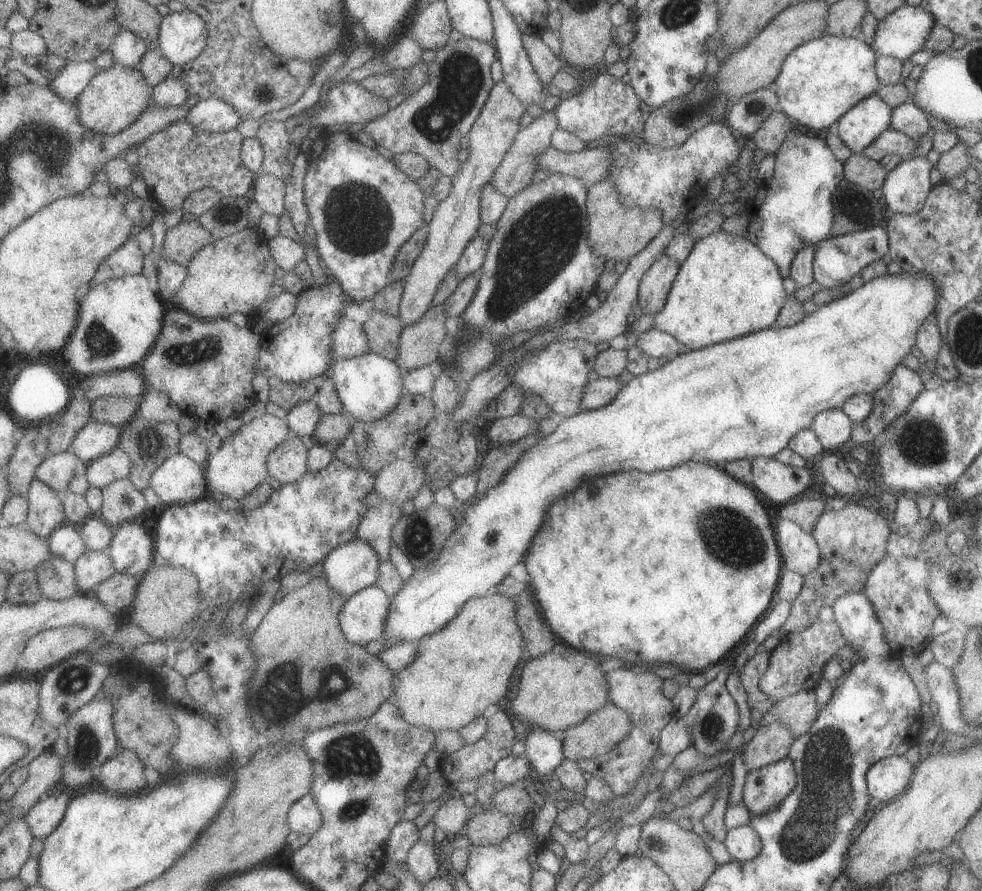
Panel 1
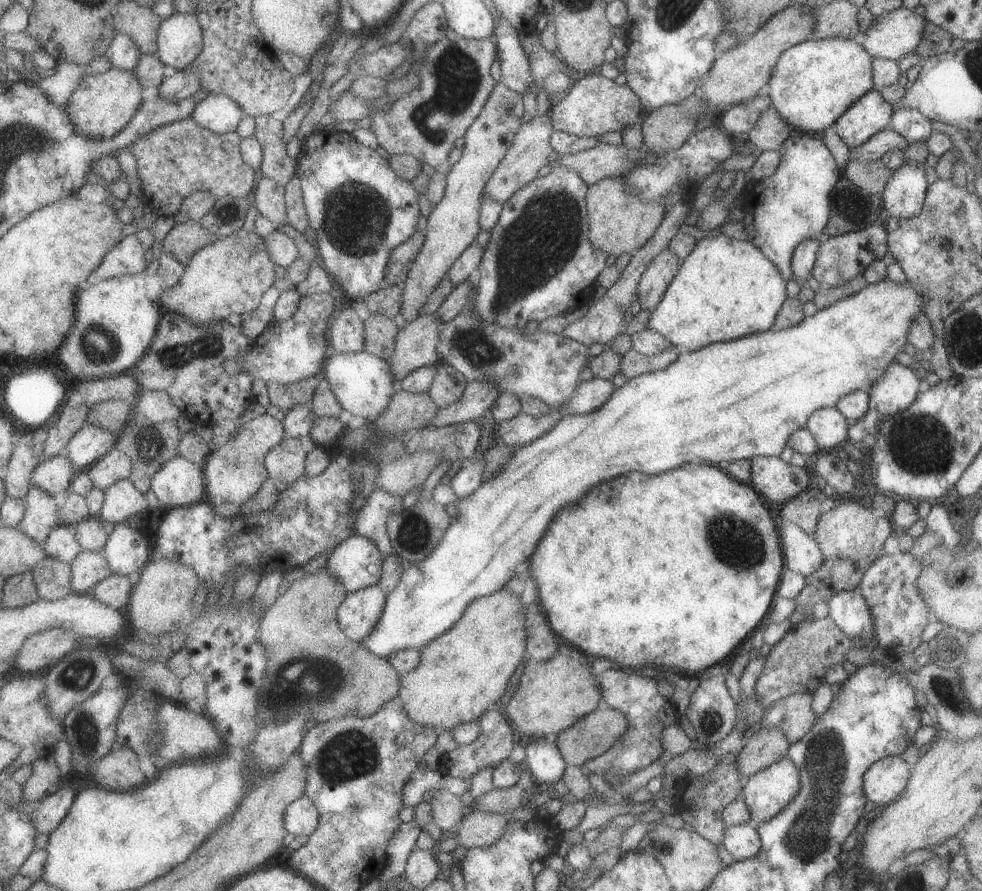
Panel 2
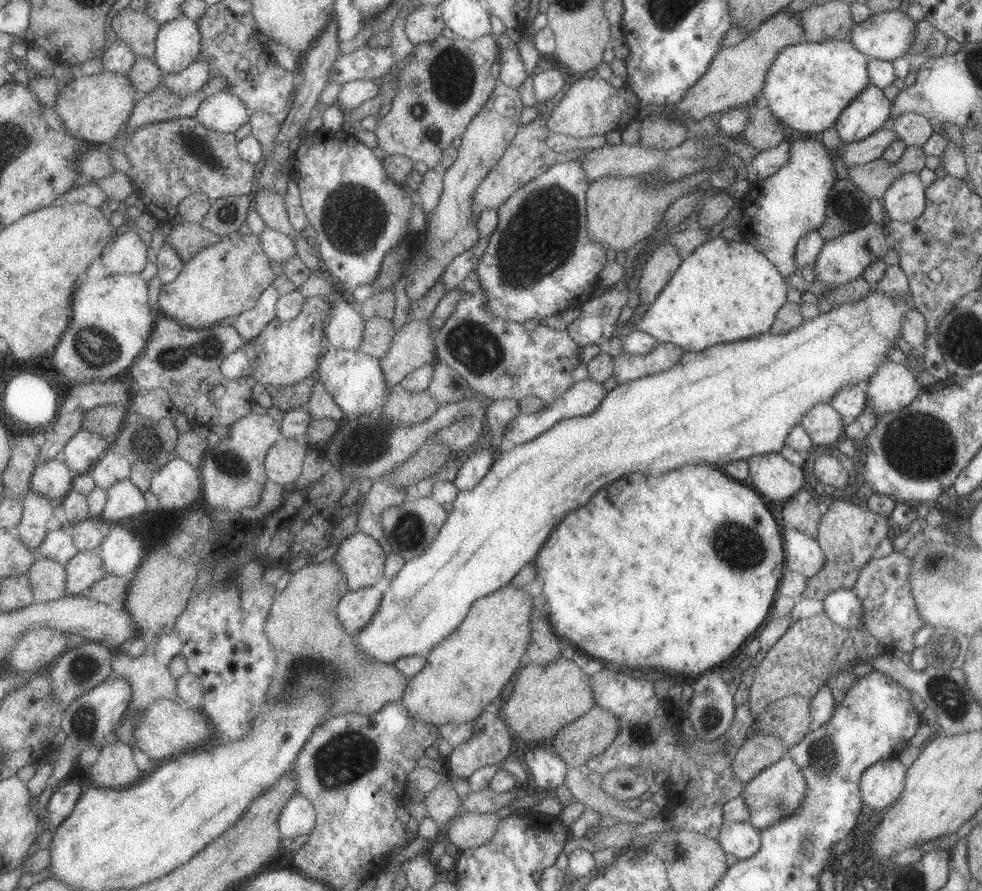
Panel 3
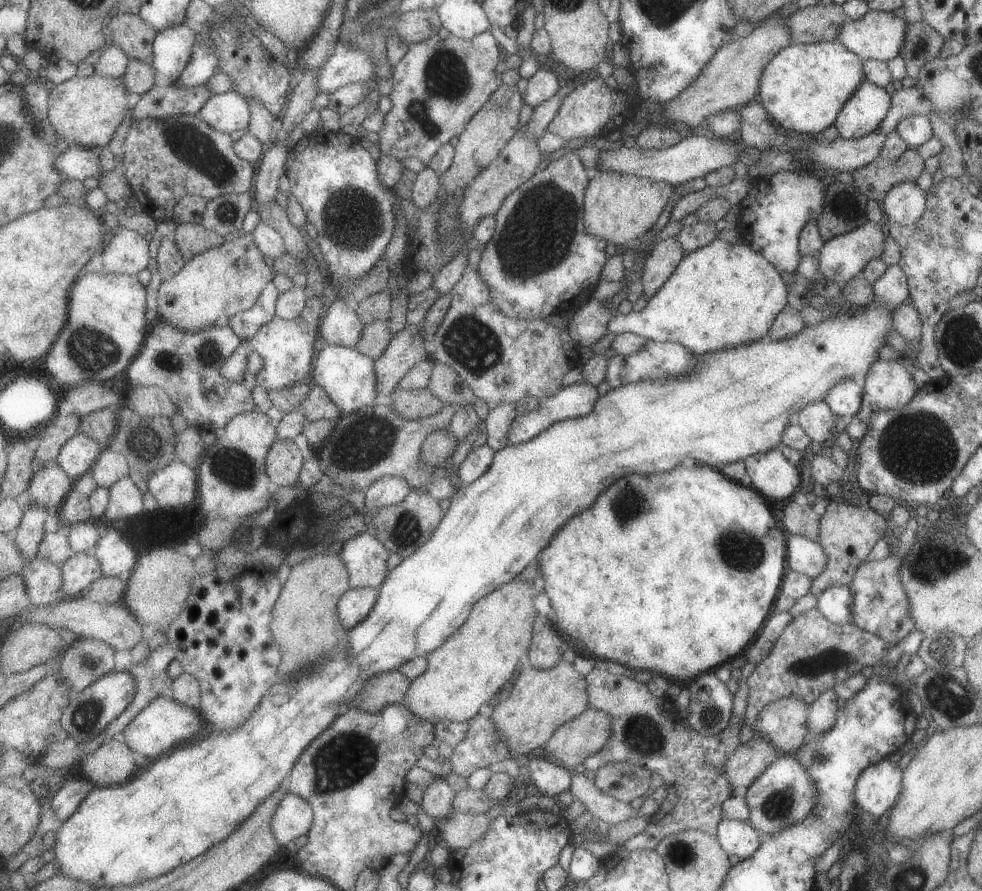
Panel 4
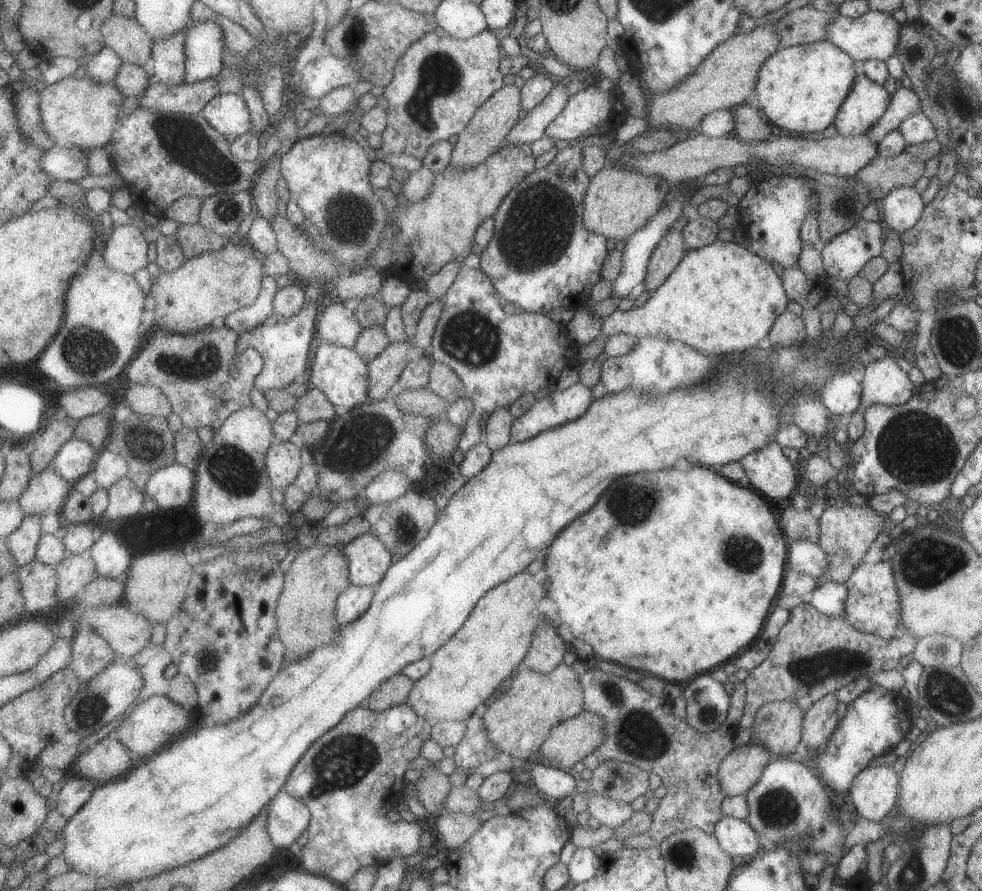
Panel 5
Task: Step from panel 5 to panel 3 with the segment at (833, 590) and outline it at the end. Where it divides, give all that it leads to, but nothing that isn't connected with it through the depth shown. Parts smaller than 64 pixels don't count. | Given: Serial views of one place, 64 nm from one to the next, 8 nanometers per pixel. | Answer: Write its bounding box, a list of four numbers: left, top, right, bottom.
[822,589,864,630]

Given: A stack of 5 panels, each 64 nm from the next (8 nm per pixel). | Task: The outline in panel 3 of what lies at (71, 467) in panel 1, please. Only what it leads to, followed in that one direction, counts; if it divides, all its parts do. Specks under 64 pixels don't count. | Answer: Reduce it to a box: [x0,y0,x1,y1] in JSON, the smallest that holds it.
[32,458,74,502]

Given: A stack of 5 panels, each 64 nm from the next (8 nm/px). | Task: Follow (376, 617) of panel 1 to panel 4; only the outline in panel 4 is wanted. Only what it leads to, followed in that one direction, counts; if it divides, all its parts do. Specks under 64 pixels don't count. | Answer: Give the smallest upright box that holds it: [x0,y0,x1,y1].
[338,588,381,630]

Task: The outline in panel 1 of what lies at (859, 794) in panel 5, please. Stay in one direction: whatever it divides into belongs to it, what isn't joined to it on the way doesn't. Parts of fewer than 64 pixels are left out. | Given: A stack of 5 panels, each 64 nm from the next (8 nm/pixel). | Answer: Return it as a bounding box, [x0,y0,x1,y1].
[865,755,914,802]

